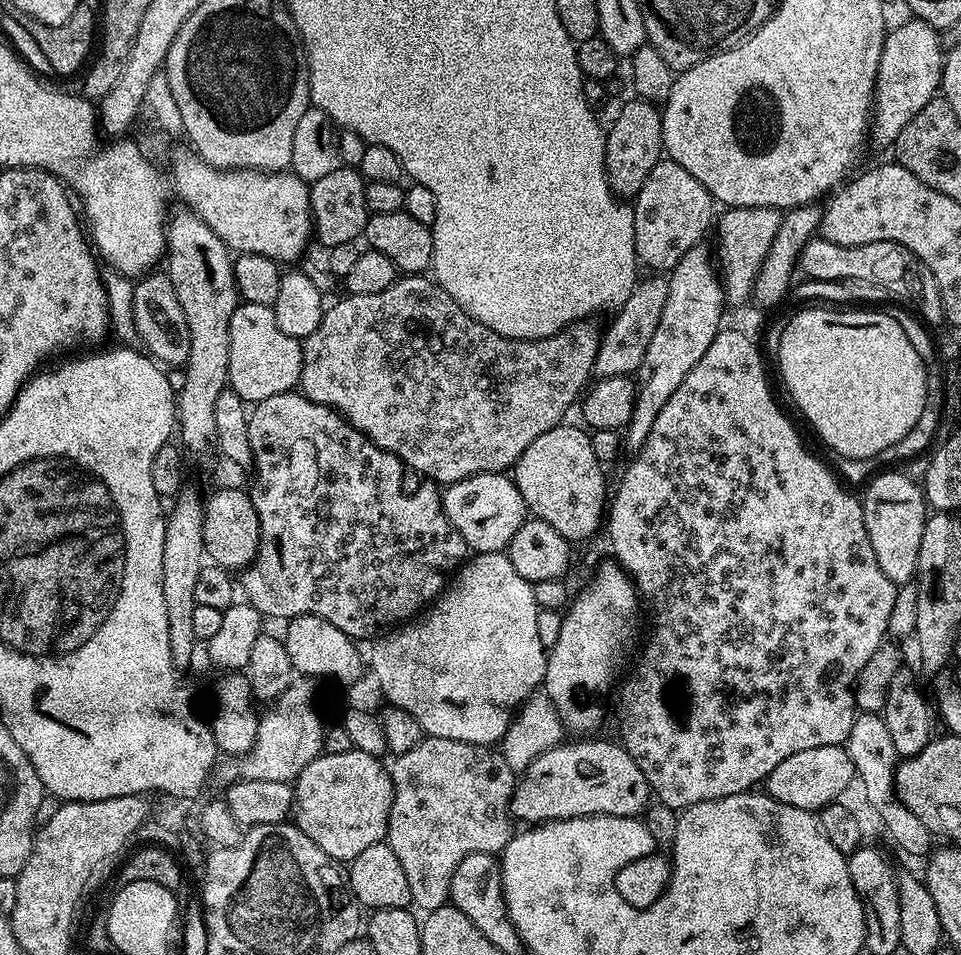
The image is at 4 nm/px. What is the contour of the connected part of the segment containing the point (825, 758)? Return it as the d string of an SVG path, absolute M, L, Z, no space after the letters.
M836 745L819 746L810 750L799 750L798 754L792 754L785 761L779 762L772 773L766 779L767 795L773 796L778 802L789 804L795 808L801 808L807 812L815 813L817 810L841 799L840 796L851 784L854 784L856 771L850 762L850 754L847 747Z

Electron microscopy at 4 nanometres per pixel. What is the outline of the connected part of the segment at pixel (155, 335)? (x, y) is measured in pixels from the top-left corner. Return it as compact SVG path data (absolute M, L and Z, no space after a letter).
M153 270L135 281L134 290L134 326L143 351L153 360L164 366L187 365L190 354L190 330L186 326L186 314L182 314L182 305L167 271Z

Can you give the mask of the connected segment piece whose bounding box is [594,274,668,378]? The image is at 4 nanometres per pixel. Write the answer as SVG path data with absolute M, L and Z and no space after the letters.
M663 275L649 276L652 276L649 280L641 279L636 283L630 298L626 298L624 305L611 317L612 325L608 329L606 327L603 329L594 365L597 377L627 376L634 374L642 366L642 358L646 358L646 346L650 346L650 338L654 338L654 330L658 330L662 310L666 310L668 293L668 281Z

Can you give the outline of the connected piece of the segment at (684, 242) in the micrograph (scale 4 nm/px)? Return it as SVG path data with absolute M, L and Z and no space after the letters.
M667 158L660 159L654 166L654 170L650 170L650 174L646 174L646 182L642 182L642 190L638 190L632 204L637 261L643 267L645 264L646 267L652 268L648 270L671 270L682 258L682 254L686 254L686 250L701 243L707 232L709 235L714 224L712 208L714 209L712 195L708 193L706 186L702 186L702 182L698 182L698 178L694 178L694 174L682 170L682 166L678 166L678 162Z

